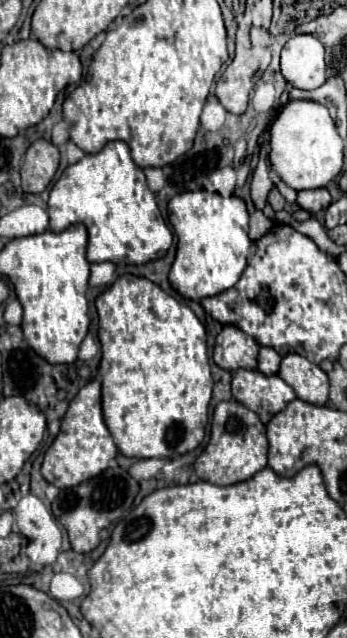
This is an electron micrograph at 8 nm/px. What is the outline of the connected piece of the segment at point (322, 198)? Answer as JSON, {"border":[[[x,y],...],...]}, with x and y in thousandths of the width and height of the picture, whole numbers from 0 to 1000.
{"border":[[[899,296],[899,299],[859,299],[853,318],[882,328],[888,334],[928,331],[951,321],[951,303],[939,296]]]}

